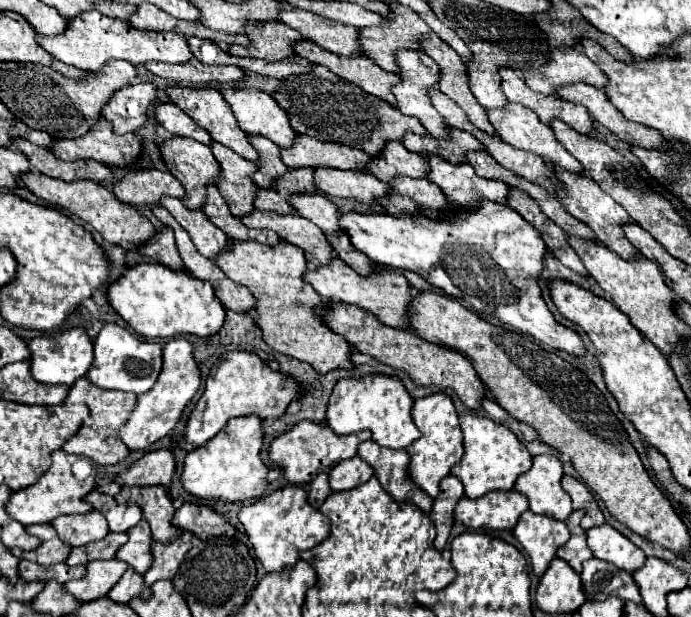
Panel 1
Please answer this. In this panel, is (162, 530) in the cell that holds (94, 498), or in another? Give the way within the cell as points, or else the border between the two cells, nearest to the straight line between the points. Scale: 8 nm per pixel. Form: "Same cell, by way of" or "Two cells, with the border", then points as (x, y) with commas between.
Two cells, with the border (114, 498), (119, 504), (122, 505), (127, 505), (130, 503), (137, 504), (137, 506), (139, 506), (139, 508), (141, 509), (142, 519)

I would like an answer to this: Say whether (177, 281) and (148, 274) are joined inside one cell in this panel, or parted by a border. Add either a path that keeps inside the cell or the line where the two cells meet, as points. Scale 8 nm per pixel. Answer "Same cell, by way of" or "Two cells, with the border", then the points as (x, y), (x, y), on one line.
Same cell, by way of (163, 288)

